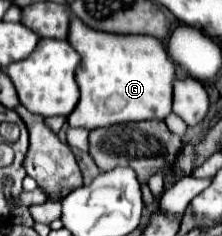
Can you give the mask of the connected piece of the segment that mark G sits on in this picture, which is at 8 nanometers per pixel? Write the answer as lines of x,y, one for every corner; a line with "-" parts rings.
73,18
67,40
81,56
81,66
75,70
81,98
67,118
69,126
93,130
123,122
165,120
171,112
175,64
157,38
145,34
103,34

